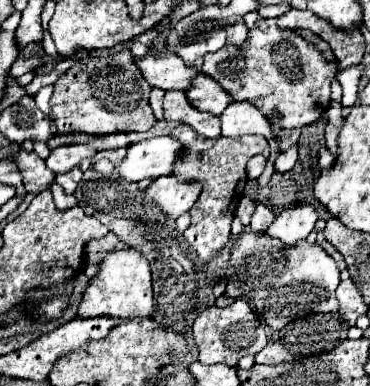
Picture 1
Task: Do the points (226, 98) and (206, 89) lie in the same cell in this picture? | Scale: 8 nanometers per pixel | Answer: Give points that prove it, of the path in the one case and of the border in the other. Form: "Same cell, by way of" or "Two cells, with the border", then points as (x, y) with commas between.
Same cell, by way of (216, 93)

